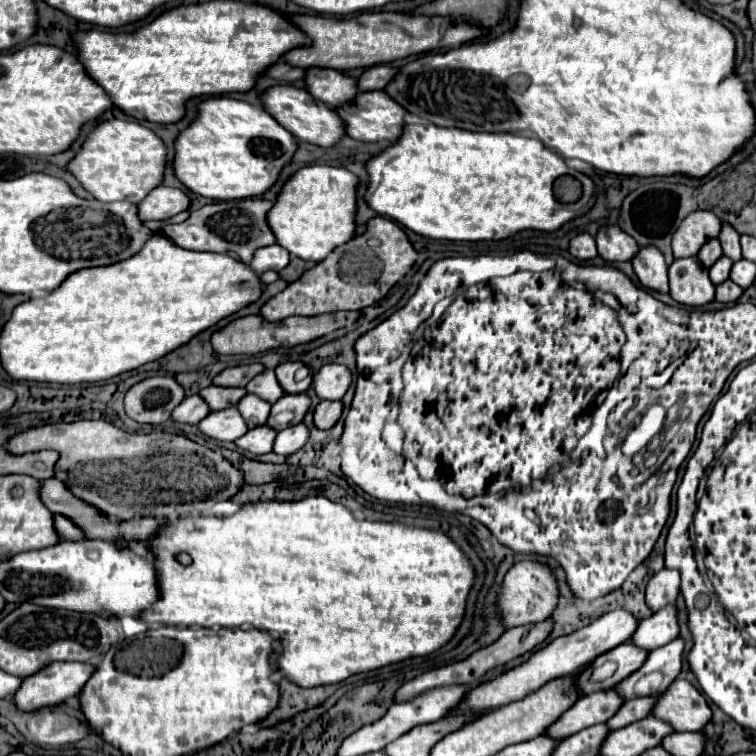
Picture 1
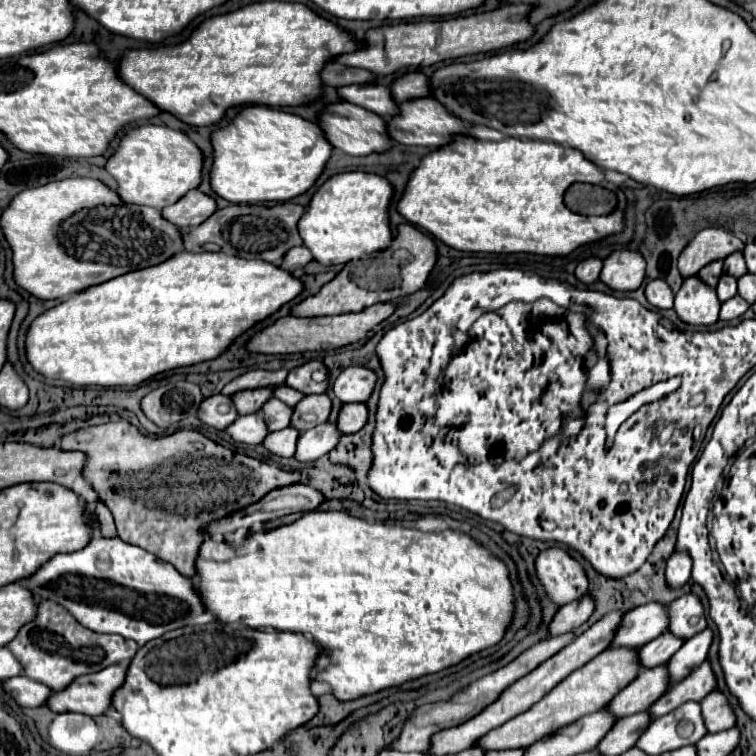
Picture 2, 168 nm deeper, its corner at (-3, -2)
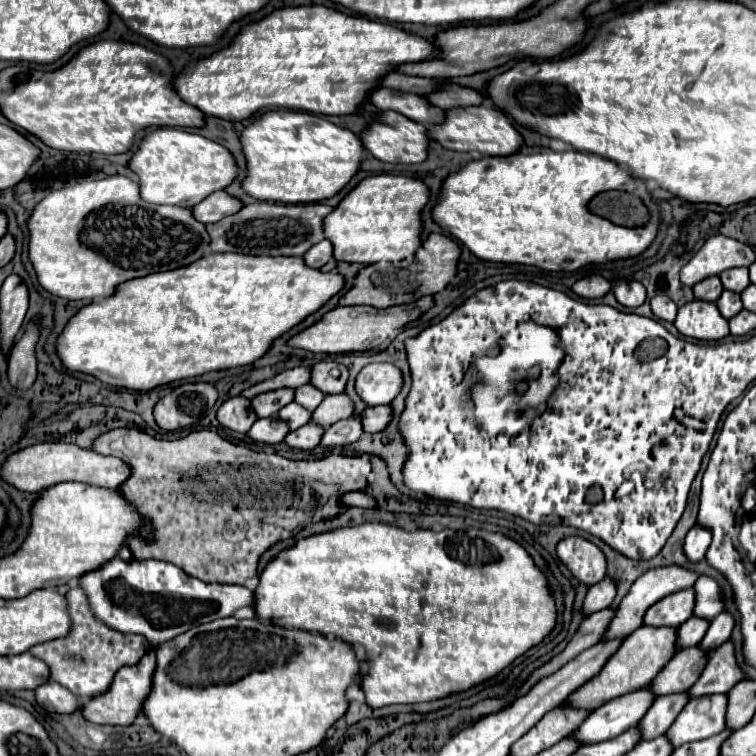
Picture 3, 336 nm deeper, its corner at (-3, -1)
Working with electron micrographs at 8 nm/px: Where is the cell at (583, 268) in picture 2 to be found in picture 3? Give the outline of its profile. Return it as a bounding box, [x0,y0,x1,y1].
[572,275,610,299]

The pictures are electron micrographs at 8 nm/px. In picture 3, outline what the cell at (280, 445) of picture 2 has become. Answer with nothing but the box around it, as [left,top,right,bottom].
[286,423,326,449]

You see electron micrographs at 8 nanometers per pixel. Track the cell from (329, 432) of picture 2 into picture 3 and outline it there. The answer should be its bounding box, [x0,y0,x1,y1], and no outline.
[320,417,364,447]

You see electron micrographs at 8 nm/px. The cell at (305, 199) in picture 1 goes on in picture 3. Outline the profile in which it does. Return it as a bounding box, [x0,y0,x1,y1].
[324,175,430,265]

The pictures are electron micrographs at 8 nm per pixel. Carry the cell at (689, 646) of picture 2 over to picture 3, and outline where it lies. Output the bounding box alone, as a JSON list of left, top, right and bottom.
[700,613,734,651]

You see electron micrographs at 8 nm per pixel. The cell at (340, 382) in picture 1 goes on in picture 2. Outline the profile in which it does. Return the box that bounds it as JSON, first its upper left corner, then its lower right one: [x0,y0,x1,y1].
[334,366,376,402]

